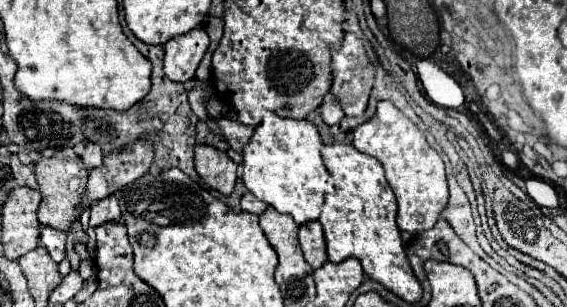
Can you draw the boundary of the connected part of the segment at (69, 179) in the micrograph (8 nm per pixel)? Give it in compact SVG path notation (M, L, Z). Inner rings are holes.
M64 147L62 157L56 155L56 157L42 159L34 165L34 171L36 171L36 179L40 183L40 193L42 193L42 205L38 211L38 221L46 227L60 229L60 231L68 233L72 223L80 217L78 207L82 203L82 195L84 195L86 185L88 185L88 175L90 175L88 169L84 167L82 159L74 153L74 149Z

